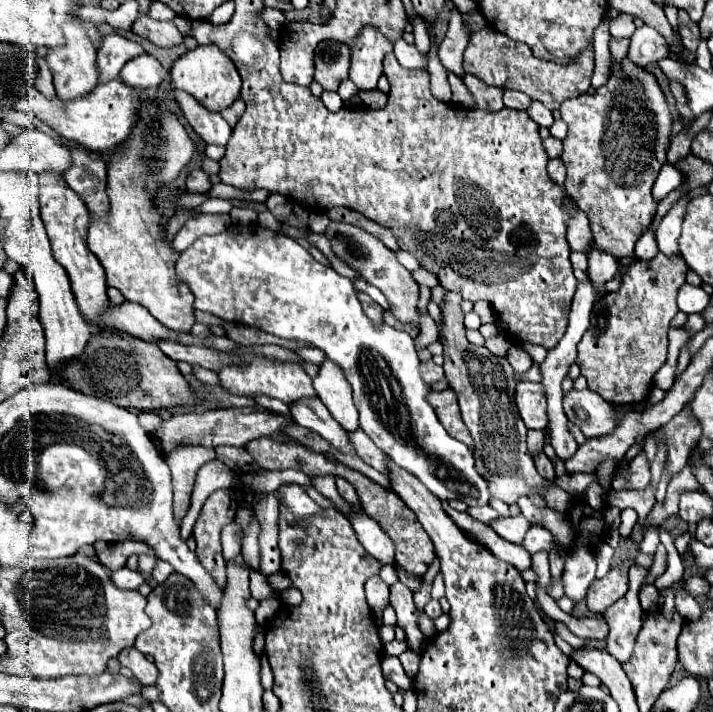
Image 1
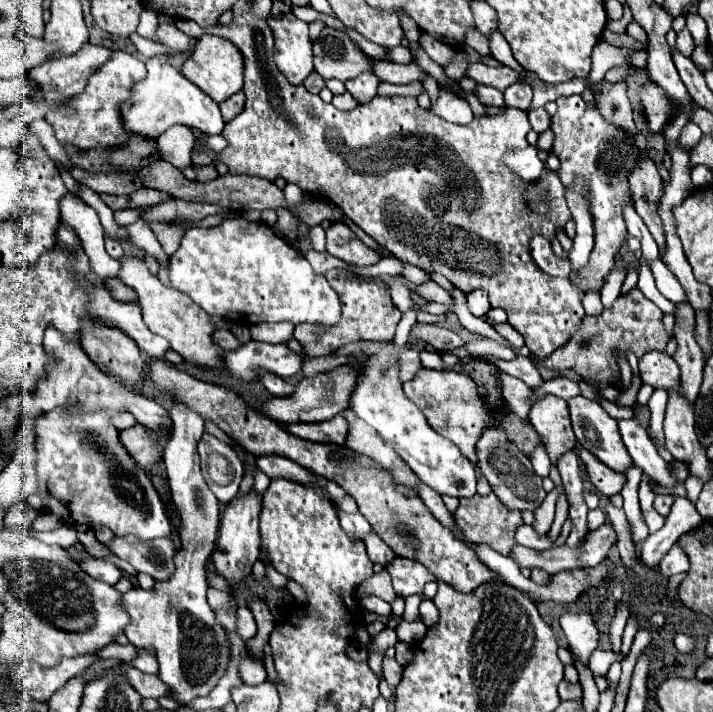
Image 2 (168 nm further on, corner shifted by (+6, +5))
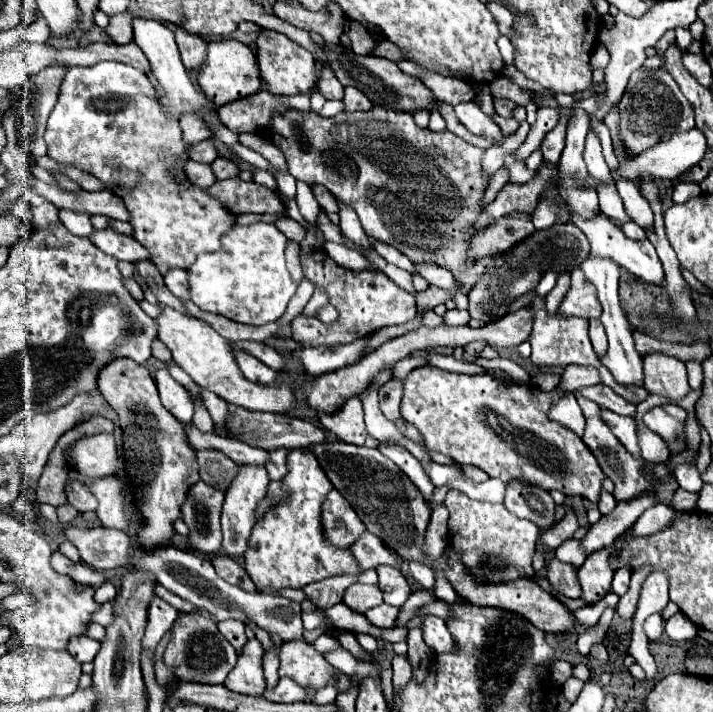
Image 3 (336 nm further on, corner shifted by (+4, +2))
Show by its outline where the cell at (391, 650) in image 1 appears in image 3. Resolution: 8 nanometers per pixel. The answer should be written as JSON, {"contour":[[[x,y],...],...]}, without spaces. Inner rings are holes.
{"contour":[[[381,604],[381,606],[371,608],[365,616],[367,616],[367,620],[369,620],[373,626],[379,626],[379,628],[393,628],[393,626],[395,626],[395,620],[397,620],[397,614],[399,614],[399,608]]]}

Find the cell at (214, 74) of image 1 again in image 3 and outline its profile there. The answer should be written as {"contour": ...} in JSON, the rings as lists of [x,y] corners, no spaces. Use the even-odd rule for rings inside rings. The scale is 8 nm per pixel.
{"contour":[[[219,38],[219,40],[211,40],[207,44],[207,58],[199,68],[197,74],[197,82],[201,86],[201,90],[205,92],[205,96],[219,108],[231,100],[239,100],[245,98],[249,94],[255,94],[261,88],[261,78],[259,78],[259,66],[257,66],[257,58],[255,52],[231,38]]]}

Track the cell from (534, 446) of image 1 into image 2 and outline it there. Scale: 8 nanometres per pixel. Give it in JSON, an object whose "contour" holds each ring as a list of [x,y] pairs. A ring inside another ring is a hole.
{"contour":[[[541,397],[541,401],[533,405],[529,421],[547,443],[547,453],[553,465],[557,465],[557,457],[561,457],[561,453],[569,451],[573,443],[577,443],[569,421],[567,401],[559,397]]]}

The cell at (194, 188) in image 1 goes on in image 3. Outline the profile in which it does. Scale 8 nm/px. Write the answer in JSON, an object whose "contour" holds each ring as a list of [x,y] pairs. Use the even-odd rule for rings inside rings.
{"contour":[[[217,158],[213,164],[213,174],[217,180],[227,180],[227,178],[235,178],[239,174],[239,168],[231,162],[231,160],[225,160],[225,158]]]}

